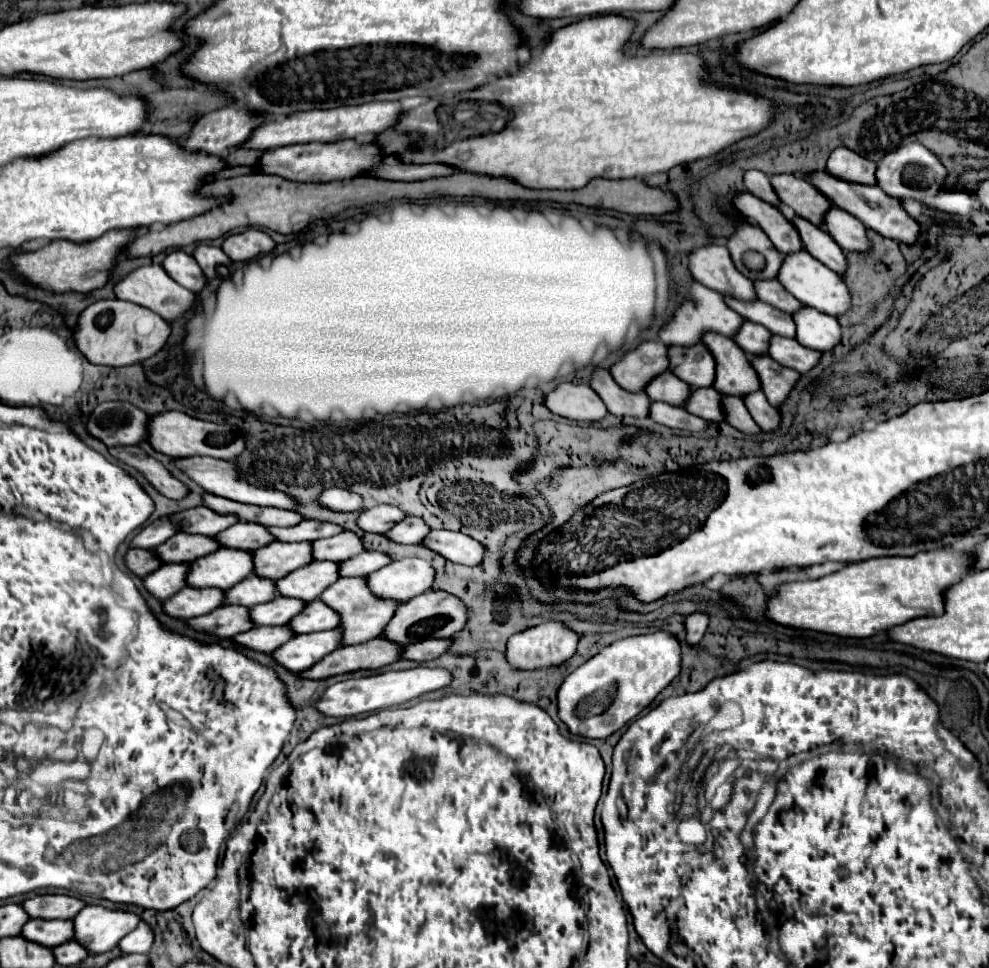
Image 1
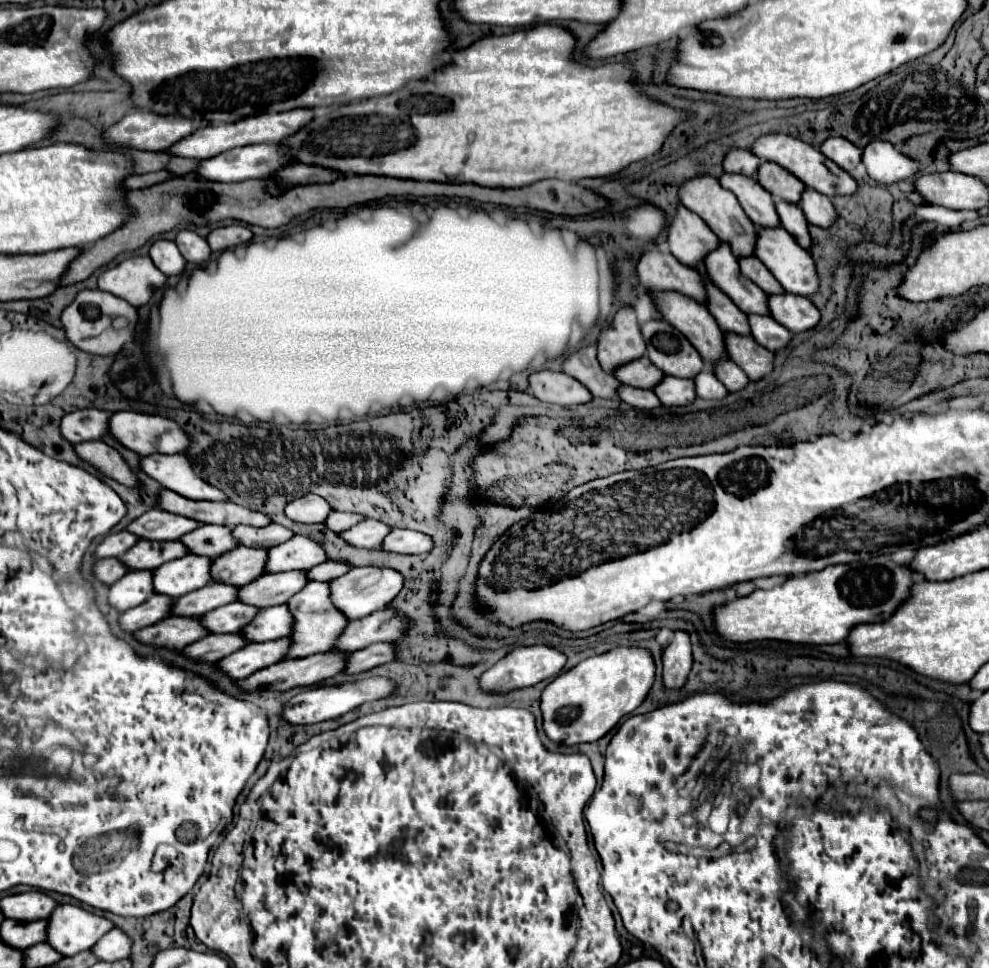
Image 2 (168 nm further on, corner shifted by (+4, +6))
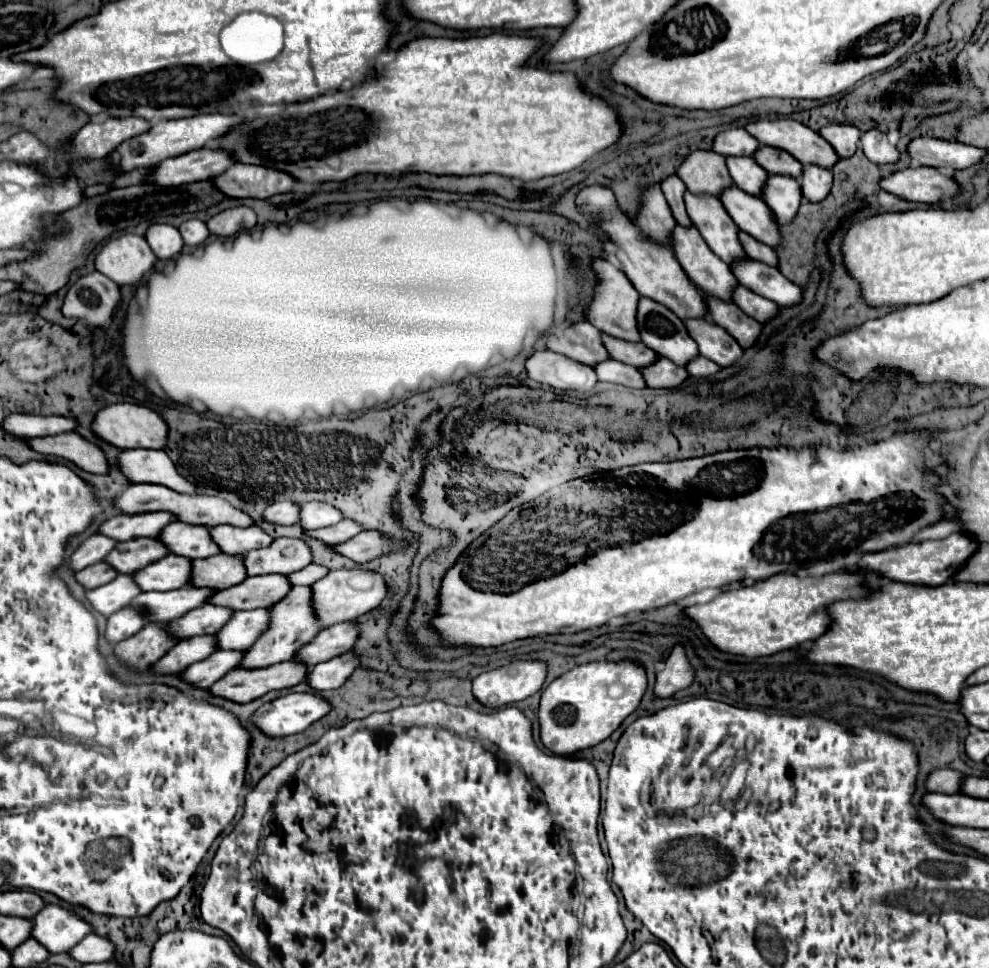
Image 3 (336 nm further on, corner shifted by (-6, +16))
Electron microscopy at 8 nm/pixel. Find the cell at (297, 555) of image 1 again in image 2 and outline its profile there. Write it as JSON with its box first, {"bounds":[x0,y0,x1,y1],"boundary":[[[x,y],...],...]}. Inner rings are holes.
{"bounds":[211,546,267,586],"boundary":[[[237,546],[227,554],[215,558],[211,574],[215,582],[233,582],[235,586],[245,586],[255,578],[265,574],[267,548],[249,548]]]}

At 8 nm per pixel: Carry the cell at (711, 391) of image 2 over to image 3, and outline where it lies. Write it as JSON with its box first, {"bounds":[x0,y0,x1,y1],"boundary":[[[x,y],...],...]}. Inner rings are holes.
{"bounds":[685,356,721,380],"boundary":[[[695,356],[693,360],[689,360],[689,364],[685,366],[685,370],[689,372],[689,376],[703,380],[703,378],[713,376],[713,374],[719,372],[721,368],[719,368],[715,362],[711,362],[709,358],[705,358],[705,356]]]}

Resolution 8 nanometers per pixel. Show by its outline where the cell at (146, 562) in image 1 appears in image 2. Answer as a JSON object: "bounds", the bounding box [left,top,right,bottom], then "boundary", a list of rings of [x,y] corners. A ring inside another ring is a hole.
{"bounds":[93,558,129,584],"boundary":[[[101,558],[101,560],[95,564],[93,572],[95,572],[95,576],[97,576],[99,580],[103,580],[105,584],[113,584],[113,582],[117,582],[119,578],[123,578],[123,576],[129,572],[129,568],[127,568],[119,558]]]}

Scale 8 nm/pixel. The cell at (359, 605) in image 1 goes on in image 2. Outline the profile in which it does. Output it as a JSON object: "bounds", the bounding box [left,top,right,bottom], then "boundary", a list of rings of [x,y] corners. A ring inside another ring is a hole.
{"bounds":[287,582,349,658],"boundary":[[[309,582],[299,594],[295,594],[289,602],[291,612],[295,614],[295,630],[291,632],[291,650],[287,658],[303,658],[317,652],[327,652],[335,646],[343,630],[349,626],[349,618],[333,604],[329,582]]]}

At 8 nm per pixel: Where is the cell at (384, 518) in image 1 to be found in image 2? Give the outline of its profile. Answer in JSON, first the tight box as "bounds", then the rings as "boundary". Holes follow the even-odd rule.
{"bounds":[325,512,367,532],"boundary":[[[331,512],[327,516],[325,524],[331,530],[335,530],[335,532],[345,532],[345,530],[349,530],[351,526],[355,526],[355,524],[359,524],[363,520],[367,520],[367,516],[363,516],[363,514],[355,514],[355,512]]]}

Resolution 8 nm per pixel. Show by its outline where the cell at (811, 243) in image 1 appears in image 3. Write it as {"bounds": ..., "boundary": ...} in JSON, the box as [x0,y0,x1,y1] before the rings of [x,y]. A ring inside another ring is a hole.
{"bounds":[761,174,801,224],"boundary":[[[769,174],[761,190],[761,200],[769,206],[777,224],[787,224],[799,210],[801,186],[791,176]]]}

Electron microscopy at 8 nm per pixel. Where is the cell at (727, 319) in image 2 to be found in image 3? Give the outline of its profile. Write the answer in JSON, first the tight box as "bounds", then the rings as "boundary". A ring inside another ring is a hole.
{"bounds":[669,224,737,302],"boundary":[[[675,224],[675,228],[671,230],[671,236],[669,236],[669,246],[675,252],[675,258],[679,260],[685,274],[689,276],[689,280],[693,280],[693,284],[697,284],[697,288],[701,288],[703,292],[709,292],[713,296],[719,296],[725,302],[731,302],[731,292],[733,292],[733,286],[737,284],[737,280],[733,278],[731,268],[725,262],[717,260],[717,256],[713,256],[713,252],[709,252],[709,246],[705,244],[705,240],[701,238],[701,234],[695,226]]]}

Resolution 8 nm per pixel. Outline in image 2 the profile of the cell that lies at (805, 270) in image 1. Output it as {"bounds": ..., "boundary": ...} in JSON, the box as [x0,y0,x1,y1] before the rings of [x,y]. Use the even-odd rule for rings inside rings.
{"bounds":[755,230,819,296],"boundary":[[[759,230],[759,242],[757,242],[757,252],[755,256],[771,270],[771,274],[779,280],[779,284],[791,292],[791,294],[799,294],[799,296],[811,296],[819,290],[819,274],[815,268],[815,260],[809,254],[809,250],[803,250],[797,240],[787,234],[787,230]]]}

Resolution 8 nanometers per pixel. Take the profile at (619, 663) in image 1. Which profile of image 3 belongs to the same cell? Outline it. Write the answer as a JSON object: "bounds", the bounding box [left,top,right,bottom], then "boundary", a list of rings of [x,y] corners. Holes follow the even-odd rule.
{"bounds":[539,660,647,756],"boundary":[[[603,660],[603,662],[581,664],[581,666],[565,672],[557,680],[553,680],[541,694],[539,738],[541,738],[543,746],[559,756],[571,756],[579,750],[597,746],[599,742],[609,738],[621,726],[621,722],[639,706],[639,702],[645,694],[645,688],[647,688],[645,670],[641,666],[637,666],[635,662],[619,662],[617,664],[617,662]]]}

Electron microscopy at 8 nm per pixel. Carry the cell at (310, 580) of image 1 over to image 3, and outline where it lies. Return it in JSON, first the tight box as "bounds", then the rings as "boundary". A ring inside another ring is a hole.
{"bounds":[209,576,291,610],"boundary":[[[253,576],[245,578],[241,584],[219,590],[209,598],[209,604],[225,606],[231,610],[255,610],[269,608],[285,592],[289,592],[291,584],[285,584],[285,576]]]}

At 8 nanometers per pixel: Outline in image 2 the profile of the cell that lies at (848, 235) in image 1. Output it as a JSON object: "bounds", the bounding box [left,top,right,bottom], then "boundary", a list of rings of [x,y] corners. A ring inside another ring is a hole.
{"bounds":[801,188,839,228],"boundary":[[[807,188],[803,192],[801,208],[803,208],[803,214],[809,220],[809,224],[819,226],[819,228],[831,228],[831,226],[835,226],[835,222],[839,218],[839,212],[833,206],[831,198],[819,194],[817,190]]]}

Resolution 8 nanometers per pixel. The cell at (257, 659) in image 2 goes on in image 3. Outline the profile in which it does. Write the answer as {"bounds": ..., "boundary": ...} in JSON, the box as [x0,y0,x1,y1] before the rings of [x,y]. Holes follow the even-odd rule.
{"bounds":[181,650,243,688],"boundary":[[[215,650],[209,658],[191,664],[183,674],[181,680],[195,686],[195,688],[209,688],[213,682],[217,682],[221,676],[225,676],[229,670],[237,668],[241,662],[243,652],[225,652]]]}

